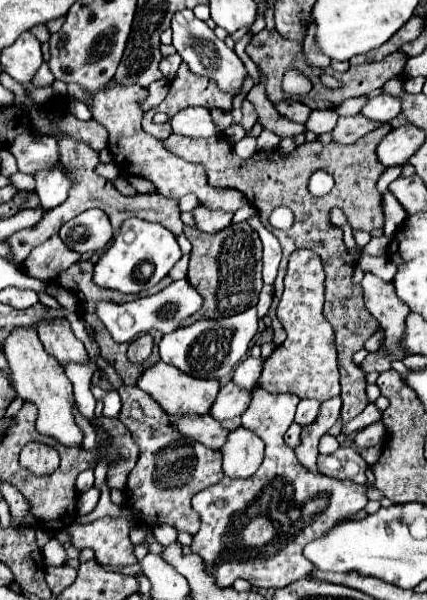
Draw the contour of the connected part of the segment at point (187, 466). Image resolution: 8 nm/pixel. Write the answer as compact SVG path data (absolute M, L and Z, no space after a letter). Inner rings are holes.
M121 385L117 389L123 401L123 409L119 413L121 423L131 431L135 443L139 445L139 461L135 469L129 473L125 501L131 509L131 517L137 523L145 523L149 527L157 525L173 525L179 531L197 533L199 517L191 511L191 497L205 487L211 487L221 481L221 453L215 449L207 449L205 445L185 439L179 431L169 425L167 413L139 387ZM165 451L165 465L157 463Z

